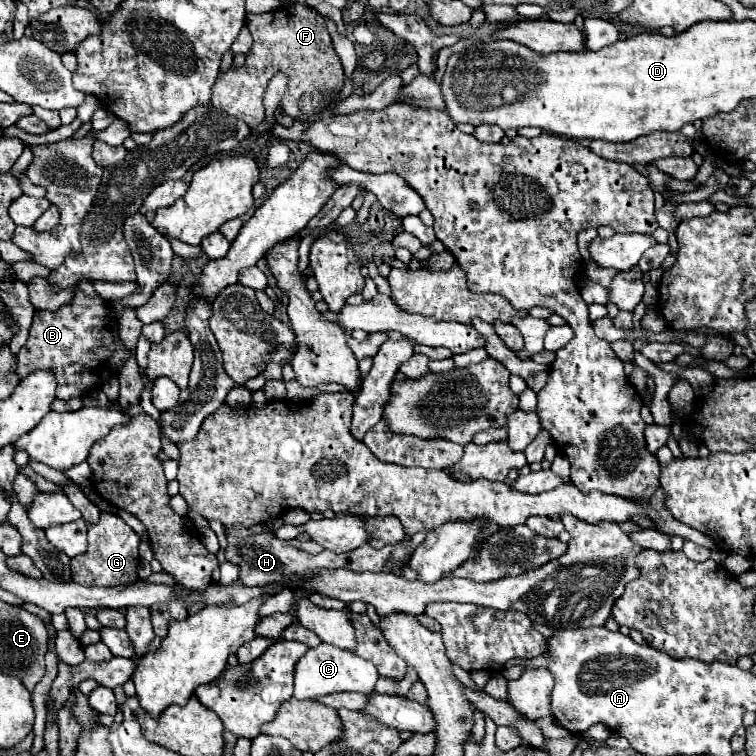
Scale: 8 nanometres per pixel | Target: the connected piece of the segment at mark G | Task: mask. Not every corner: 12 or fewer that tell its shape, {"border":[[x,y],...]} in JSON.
{"border":[[117,514],[89,524],[89,550],[71,560],[77,584],[137,578],[139,536]]}

